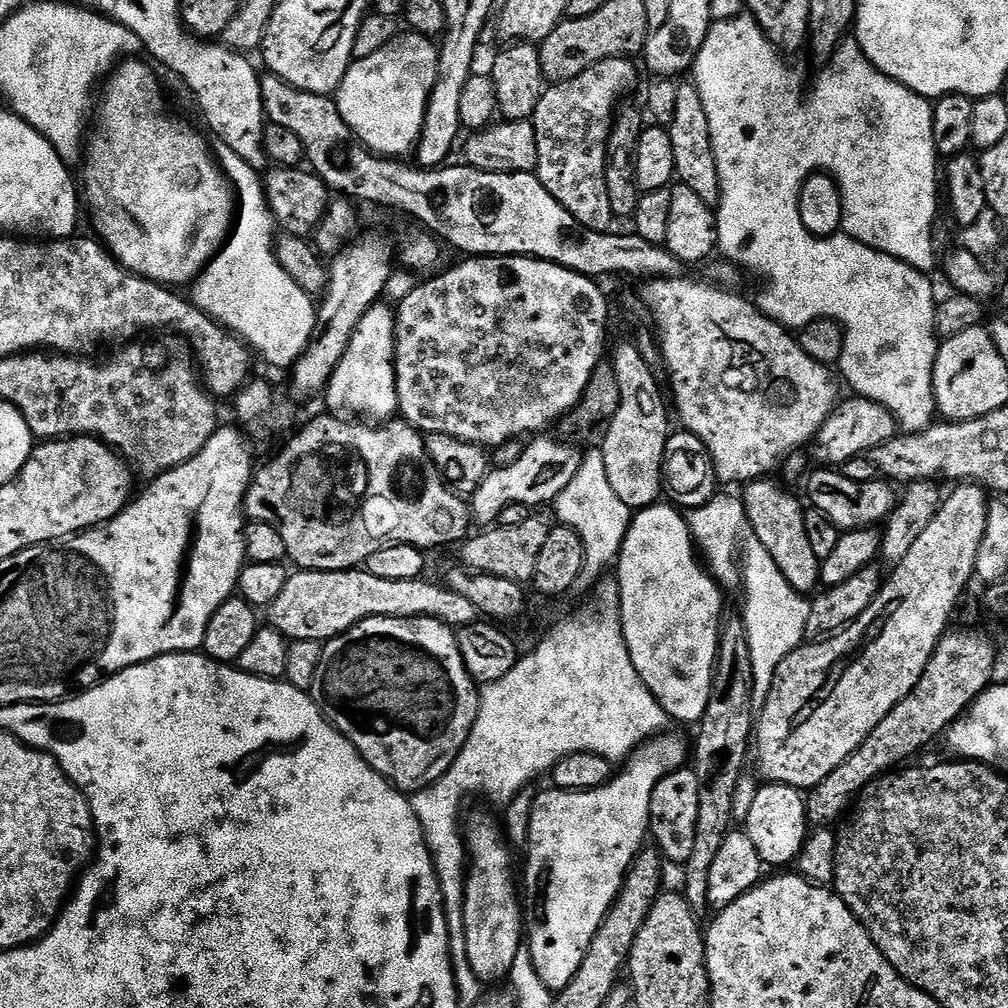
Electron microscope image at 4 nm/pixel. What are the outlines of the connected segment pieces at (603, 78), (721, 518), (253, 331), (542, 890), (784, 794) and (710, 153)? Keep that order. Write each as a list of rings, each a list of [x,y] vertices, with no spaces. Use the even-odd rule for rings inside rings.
[[[627,56],[606,58],[582,70],[578,78],[545,87],[530,121],[538,142],[535,175],[576,221],[595,232],[607,232],[614,224],[606,190],[608,135],[618,105],[636,84],[636,68],[632,64],[635,63]]]
[[[717,494],[713,500],[706,502],[706,506],[691,509],[687,513],[686,519],[688,528],[692,532],[692,542],[696,545],[699,555],[706,561],[708,571],[716,577],[717,581],[724,582],[728,572],[735,570],[736,559],[739,556],[741,562],[744,563],[744,610],[740,616],[744,622],[747,641],[750,645],[751,708],[754,712],[759,712],[764,708],[766,698],[769,697],[770,686],[773,685],[774,674],[777,673],[778,666],[805,641],[805,626],[809,621],[809,599],[803,593],[794,590],[786,578],[782,578],[782,570],[778,570],[778,566],[774,566],[774,558],[770,558],[770,550],[766,550],[766,546],[762,546],[762,542],[758,542],[758,538],[748,527],[748,515],[744,509],[743,499],[739,495]]]
[[[221,147],[219,151],[218,163],[224,169],[224,175],[228,177],[238,197],[238,215],[227,244],[191,285],[190,299],[210,319],[218,321],[229,332],[239,336],[259,359],[261,356],[266,363],[288,370],[303,356],[312,342],[312,337],[316,335],[318,308],[313,297],[308,296],[306,290],[302,290],[302,286],[294,282],[294,278],[290,278],[290,274],[280,263],[277,249],[274,247],[278,240],[278,225],[264,193],[261,173],[242,162],[242,158],[234,154],[234,150]]]
[[[661,734],[653,736],[641,744],[628,757],[624,768],[615,773],[607,784],[585,792],[564,792],[555,786],[549,792],[537,791],[533,814],[530,818],[529,838],[526,847],[528,865],[524,868],[522,888],[528,891],[526,900],[526,945],[532,955],[534,970],[553,994],[570,986],[570,978],[578,974],[594,934],[602,926],[608,912],[616,901],[617,894],[624,884],[624,876],[632,869],[636,855],[645,847],[649,835],[650,798],[654,786],[671,772],[685,767],[690,758],[690,748],[684,745],[680,736]]]
[[[765,783],[759,787],[745,820],[744,831],[757,847],[765,865],[791,865],[799,856],[808,833],[805,799],[805,795],[799,789],[785,784]]]
[[[681,83],[678,87],[678,102],[674,106],[674,118],[667,125],[670,142],[674,146],[676,180],[690,186],[702,202],[710,205],[720,203],[718,162],[714,162],[714,146],[710,138],[710,122],[706,118],[706,106],[702,106],[702,94],[698,94],[695,83]]]

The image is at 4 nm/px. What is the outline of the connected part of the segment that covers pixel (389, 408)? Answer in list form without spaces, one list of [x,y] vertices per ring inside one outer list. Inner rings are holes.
[[[387,303],[376,304],[358,322],[354,338],[342,362],[328,380],[329,413],[341,418],[363,418],[368,422],[387,422],[399,413],[400,403],[396,393],[396,313]]]

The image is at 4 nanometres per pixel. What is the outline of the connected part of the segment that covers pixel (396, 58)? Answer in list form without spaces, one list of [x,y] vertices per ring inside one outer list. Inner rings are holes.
[[[415,30],[401,31],[382,50],[370,54],[370,58],[353,59],[348,65],[348,73],[342,78],[334,93],[338,110],[346,118],[346,126],[360,139],[369,152],[385,158],[404,158],[415,149],[420,141],[420,131],[424,125],[424,115],[428,109],[428,99],[436,81],[436,67],[440,61],[440,49],[425,33]]]

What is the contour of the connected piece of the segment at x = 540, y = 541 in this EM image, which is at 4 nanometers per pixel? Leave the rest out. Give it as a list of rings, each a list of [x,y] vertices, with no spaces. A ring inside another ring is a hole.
[[[534,514],[518,526],[492,526],[487,530],[480,530],[477,536],[469,535],[458,548],[460,560],[464,563],[461,565],[473,574],[510,578],[510,582],[527,585],[534,578],[538,554],[554,527],[553,521],[549,520],[540,514]]]

